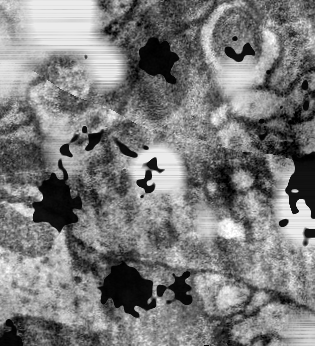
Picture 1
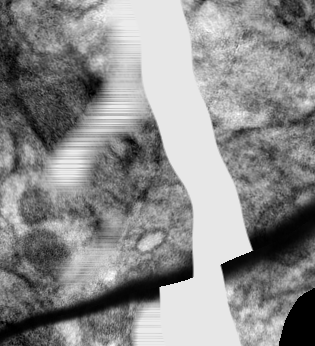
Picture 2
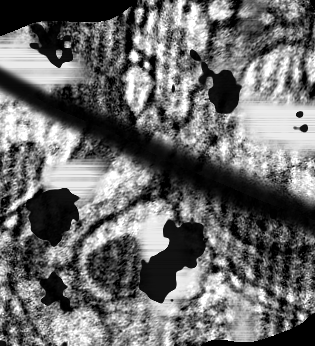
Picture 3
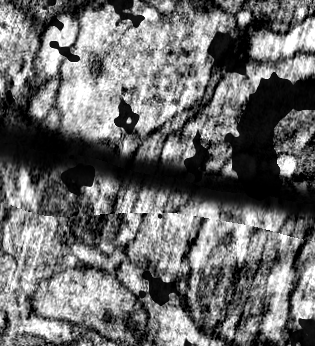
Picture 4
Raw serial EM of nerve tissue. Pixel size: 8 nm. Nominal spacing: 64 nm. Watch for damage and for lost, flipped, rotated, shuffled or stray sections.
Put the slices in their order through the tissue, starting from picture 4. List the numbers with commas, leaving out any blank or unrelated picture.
4, 2, 3, 1

